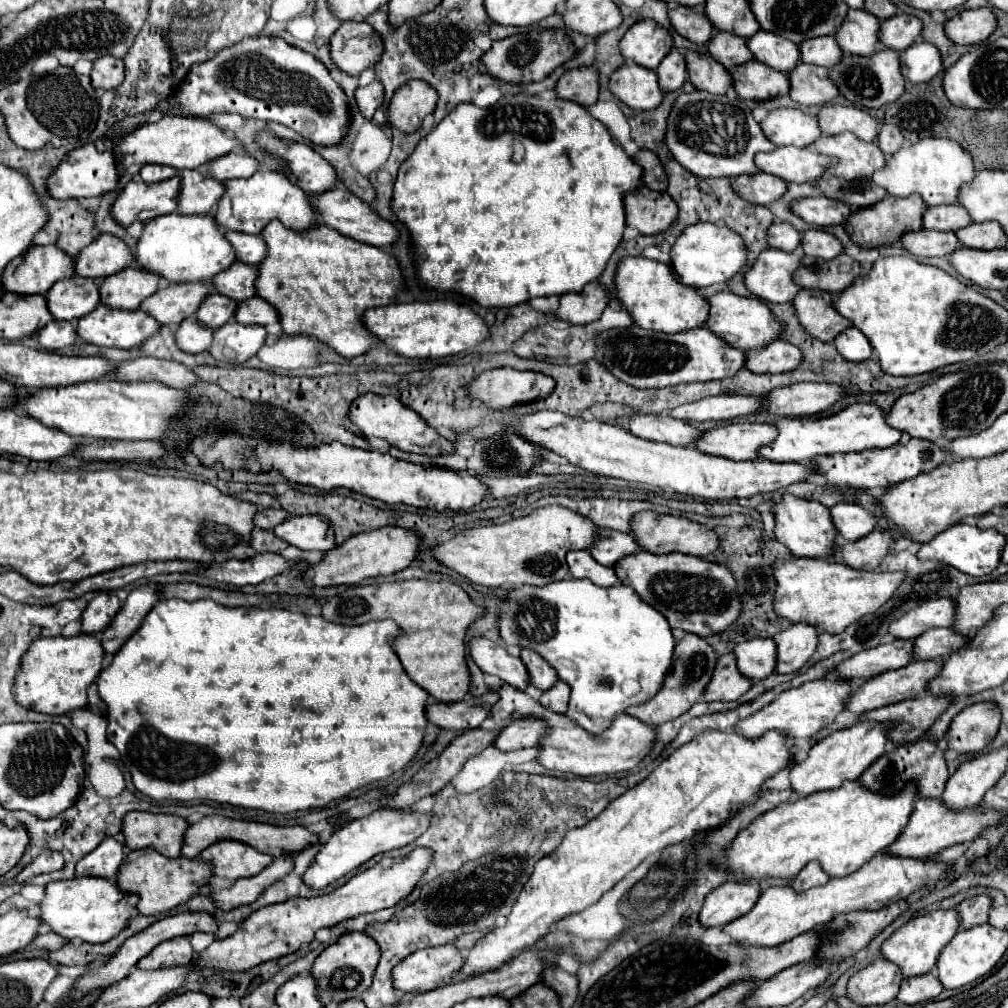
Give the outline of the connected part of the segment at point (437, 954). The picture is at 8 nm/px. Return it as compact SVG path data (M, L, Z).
M451 942L443 946L423 948L395 966L393 984L403 992L435 990L443 982L457 978L463 964L463 952Z

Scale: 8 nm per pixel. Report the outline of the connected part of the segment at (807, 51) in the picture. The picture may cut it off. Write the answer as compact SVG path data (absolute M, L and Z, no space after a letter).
M817 36L817 38L805 40L799 44L799 52L801 52L801 58L799 58L801 62L825 66L825 68L831 68L831 64L837 64L839 56L843 56L833 36Z

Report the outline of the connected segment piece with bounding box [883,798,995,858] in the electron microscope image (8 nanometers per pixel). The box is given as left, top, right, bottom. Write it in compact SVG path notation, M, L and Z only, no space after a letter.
M919 798L915 802L915 808L909 816L905 830L883 852L889 856L903 856L903 858L925 858L925 856L935 854L951 844L973 840L975 832L979 832L979 828L987 828L987 824L993 824L993 822L995 822L995 812L979 812L979 806L971 808L971 810L963 810L959 814L959 812L947 810L939 798L937 800Z

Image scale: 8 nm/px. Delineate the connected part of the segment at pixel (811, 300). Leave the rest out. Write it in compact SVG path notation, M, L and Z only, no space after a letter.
M801 290L795 300L795 312L799 318L801 328L821 342L831 342L839 332L843 332L849 324L831 308L833 296L827 292L815 290Z

